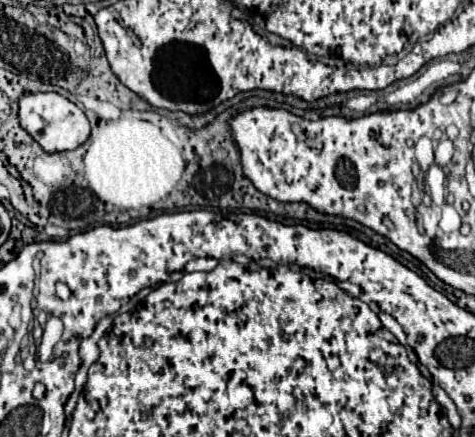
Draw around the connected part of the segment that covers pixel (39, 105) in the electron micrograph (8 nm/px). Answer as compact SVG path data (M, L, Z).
M33 93L33 95L25 95L19 101L19 117L21 117L23 129L47 153L77 149L91 135L91 127L89 127L89 121L87 121L85 113L75 103L71 103L69 99L61 97L59 93Z

